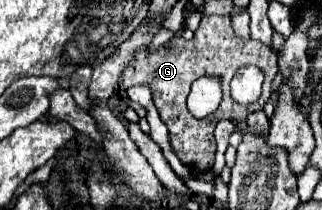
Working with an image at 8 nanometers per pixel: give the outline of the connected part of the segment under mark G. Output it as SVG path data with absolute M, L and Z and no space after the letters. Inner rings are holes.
M202 16L200 28L194 32L192 40L171 40L154 51L149 51L149 46L140 48L136 62L132 62L124 74L122 74L122 84L124 88L136 86L136 84L150 84L152 86L152 100L154 106L158 108L158 114L162 122L168 126L168 138L170 146L180 158L180 162L188 168L198 168L200 172L210 170L214 166L214 154L216 154L216 140L214 140L214 128L220 120L234 120L234 122L244 122L248 114L262 110L264 104L270 100L272 94L272 80L278 74L278 56L272 52L270 46L262 42L240 42L230 26L228 16ZM254 64L264 72L264 88L262 88L262 98L256 104L250 106L240 106L232 100L230 96L230 80L234 74L242 68ZM204 74L214 74L222 76L222 86L224 86L224 98L218 106L218 110L208 116L208 118L194 118L188 108L186 108L186 96L190 92L192 80L204 76Z

